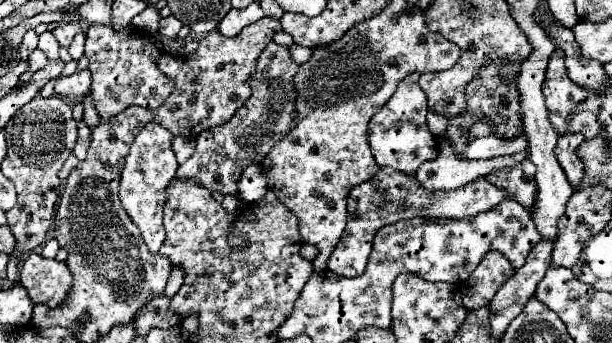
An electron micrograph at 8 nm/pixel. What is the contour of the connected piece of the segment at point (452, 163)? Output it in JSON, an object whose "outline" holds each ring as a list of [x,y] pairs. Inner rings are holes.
{"outline":[[[442,140],[438,158],[424,162],[418,168],[416,178],[428,192],[456,190],[496,168],[516,166],[524,158],[526,158],[526,154],[520,152],[520,154],[500,156],[500,158],[492,158],[492,160],[462,160],[462,158],[456,158],[454,152],[450,150],[450,144]]]}

